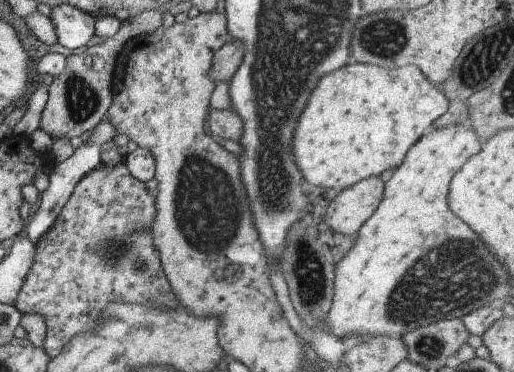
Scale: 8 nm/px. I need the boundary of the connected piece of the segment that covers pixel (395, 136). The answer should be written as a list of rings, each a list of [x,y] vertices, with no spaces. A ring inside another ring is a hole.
[[[347,64],[345,68],[338,68],[335,72],[331,72],[329,76],[323,76],[317,84],[317,88],[313,90],[311,98],[305,104],[303,114],[299,116],[297,128],[295,128],[295,136],[293,136],[293,158],[294,163],[299,169],[300,175],[306,182],[306,186],[321,186],[321,188],[333,188],[333,190],[340,192],[344,188],[359,182],[360,180],[379,176],[385,170],[393,170],[401,164],[405,152],[409,150],[409,146],[423,134],[425,128],[432,127],[434,122],[441,117],[447,110],[448,102],[447,97],[443,94],[440,86],[436,86],[421,72],[420,68],[413,65],[405,65],[396,69],[385,67],[376,67],[368,64]]]

